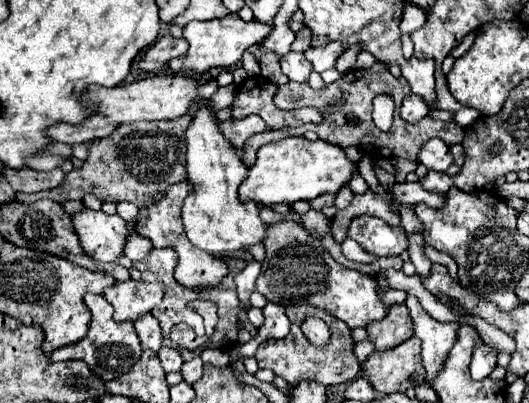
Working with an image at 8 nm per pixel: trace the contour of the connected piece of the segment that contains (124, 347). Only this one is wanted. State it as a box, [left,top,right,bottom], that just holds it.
[50,294,142,382]

